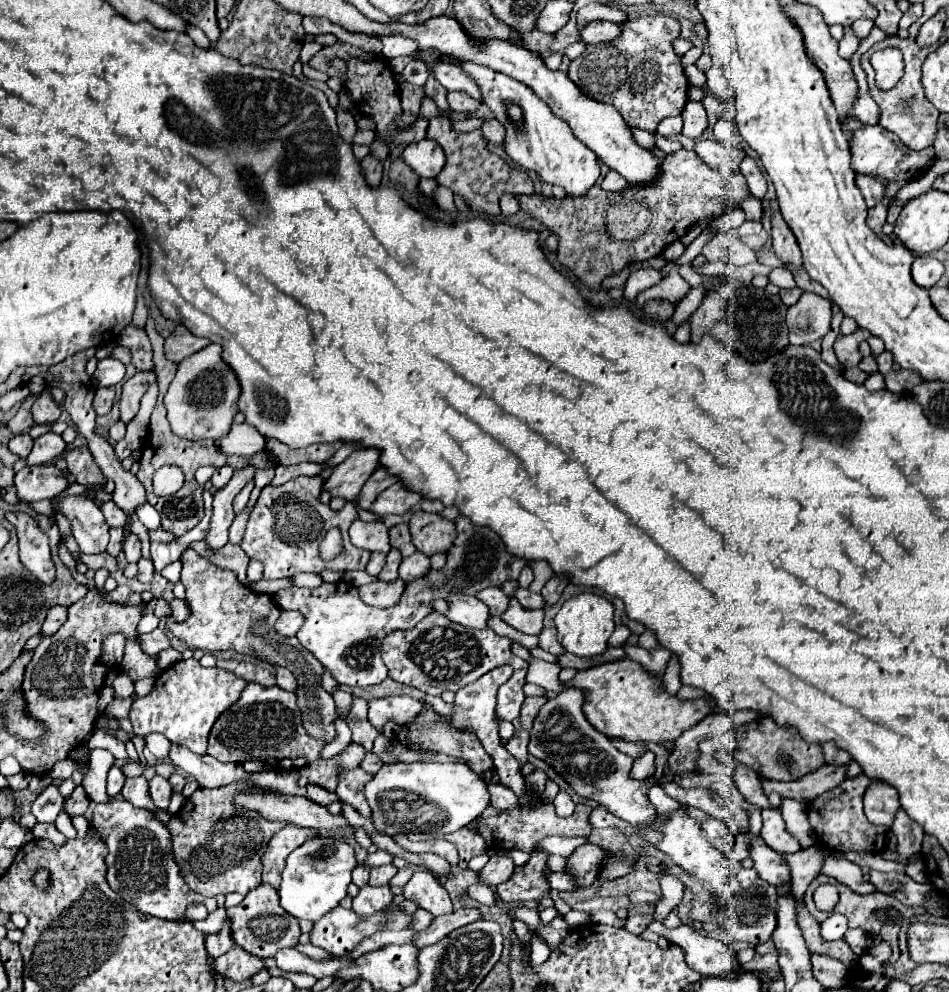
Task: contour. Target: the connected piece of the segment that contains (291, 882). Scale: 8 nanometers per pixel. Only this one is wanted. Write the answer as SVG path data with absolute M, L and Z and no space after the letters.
M314 838L296 848L286 862L280 884L280 906L298 920L320 920L326 912L338 906L352 882L350 874L356 868L354 850L346 838Z

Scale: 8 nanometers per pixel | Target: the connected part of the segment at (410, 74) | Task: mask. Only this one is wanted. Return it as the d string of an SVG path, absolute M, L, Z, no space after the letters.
M410 62L404 70L402 70L402 78L410 84L418 84L424 86L426 78L428 78L428 70L426 70L426 62Z

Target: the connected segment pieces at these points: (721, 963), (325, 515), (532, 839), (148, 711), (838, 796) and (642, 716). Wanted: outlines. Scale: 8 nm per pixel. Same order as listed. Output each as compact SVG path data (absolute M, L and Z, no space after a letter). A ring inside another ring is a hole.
M652 922L648 928L666 936L672 944L678 944L684 950L686 964L702 976L722 976L738 968L734 954L720 940L702 936L694 928L664 928L660 922Z
M298 476L282 486L266 486L258 498L256 508L250 514L246 532L242 536L242 550L264 564L264 580L288 578L298 572L322 572L322 570L364 570L370 558L368 550L348 544L348 526L358 518L358 510L348 502L340 512L320 502L324 480L320 476ZM330 528L338 528L342 534L344 552L330 562L320 558L318 546Z
M540 804L532 810L518 806L512 812L502 812L502 814L496 814L496 810L490 806L482 814L482 818L474 824L476 824L476 830L482 834L482 838L486 840L486 846L492 850L526 850L526 852L532 852L536 842L540 842L546 836L588 836L592 832L592 826L588 822L590 812L592 812L592 808L588 804L578 804L574 816L558 818L552 804Z
M194 658L180 660L156 678L156 686L148 696L136 698L132 702L128 718L132 722L134 734L146 736L148 732L160 732L170 742L186 746L194 754L204 754L212 724L238 700L244 686L246 682L232 672L220 668L202 668Z
M860 774L856 778L844 780L840 786L836 786L830 792L824 792L812 802L812 810L808 812L808 818L822 846L830 850L840 850L840 852L848 852L848 850L882 852L884 842L886 842L886 828L870 824L862 810L862 798L868 786L870 786L870 780L864 774Z
M630 658L582 670L566 682L566 686L584 692L584 716L598 732L626 742L674 742L684 730L692 728L692 724L698 724L712 712L704 698L682 702L676 696L666 694L666 690L662 692L656 680L652 680L652 676Z

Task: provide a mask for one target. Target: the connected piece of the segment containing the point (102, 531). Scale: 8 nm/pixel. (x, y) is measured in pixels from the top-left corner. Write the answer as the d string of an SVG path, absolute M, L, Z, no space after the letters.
M84 494L54 496L52 504L56 512L72 524L72 536L82 554L102 554L108 546L108 524L96 502Z

